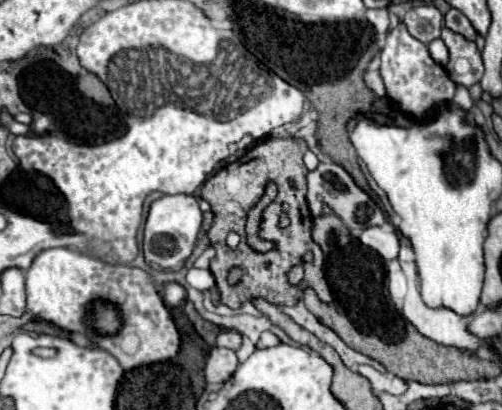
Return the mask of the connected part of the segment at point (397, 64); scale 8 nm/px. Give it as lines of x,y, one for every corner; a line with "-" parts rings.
400,23
396,29
392,29
388,33
386,45
384,45
380,57
382,57
380,75
384,79
388,97
392,101
396,101
404,113
408,113
416,119
424,119
426,115
430,115
430,109
434,103
454,97
456,83
450,81
446,69
430,57
428,47
408,33
404,23

